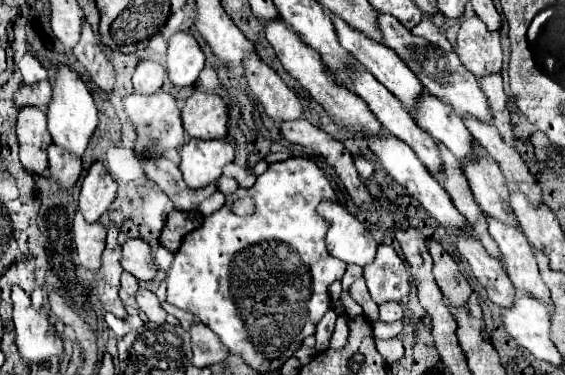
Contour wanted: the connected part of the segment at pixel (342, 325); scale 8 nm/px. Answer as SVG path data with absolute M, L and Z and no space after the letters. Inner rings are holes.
M339 318L337 324L335 324L335 330L333 330L333 334L331 334L331 344L329 344L329 346L335 348L335 350L345 348L345 346L347 346L347 334L349 334L347 322L345 322L345 318Z

